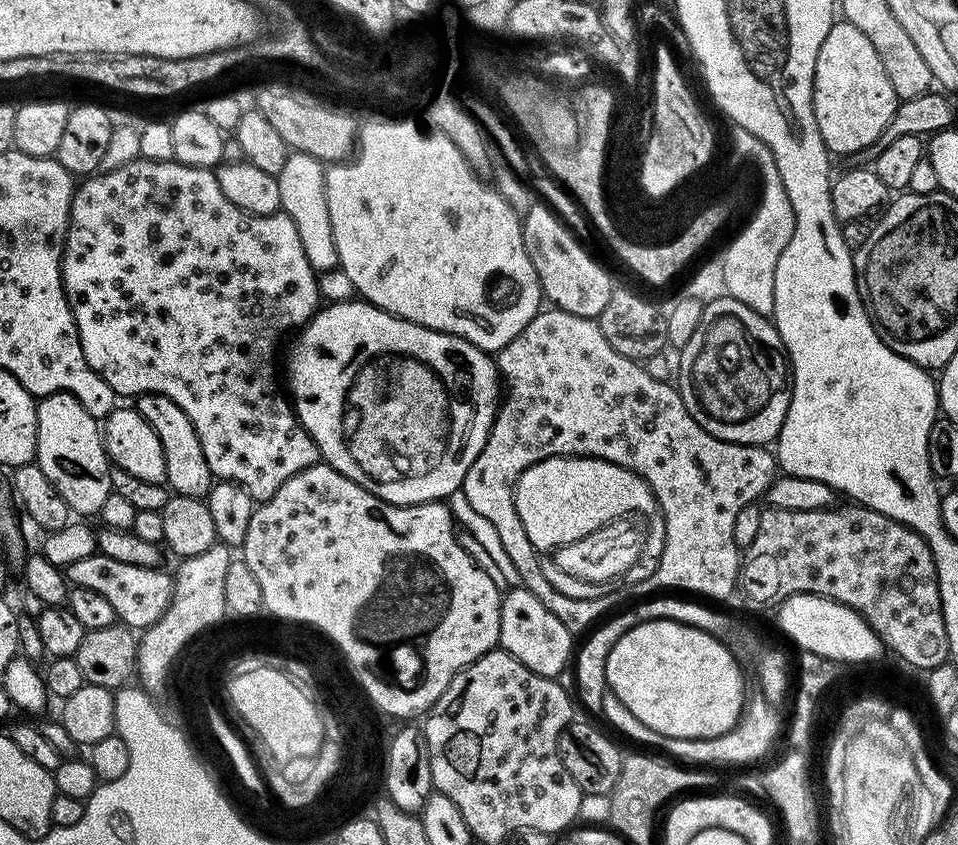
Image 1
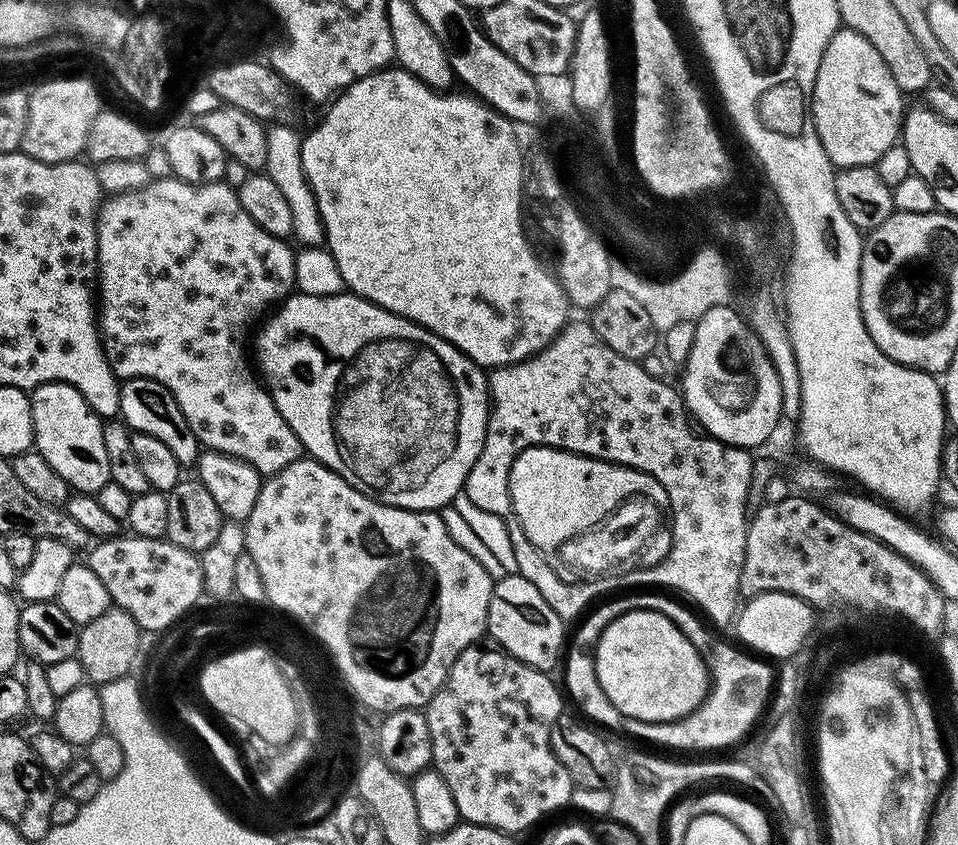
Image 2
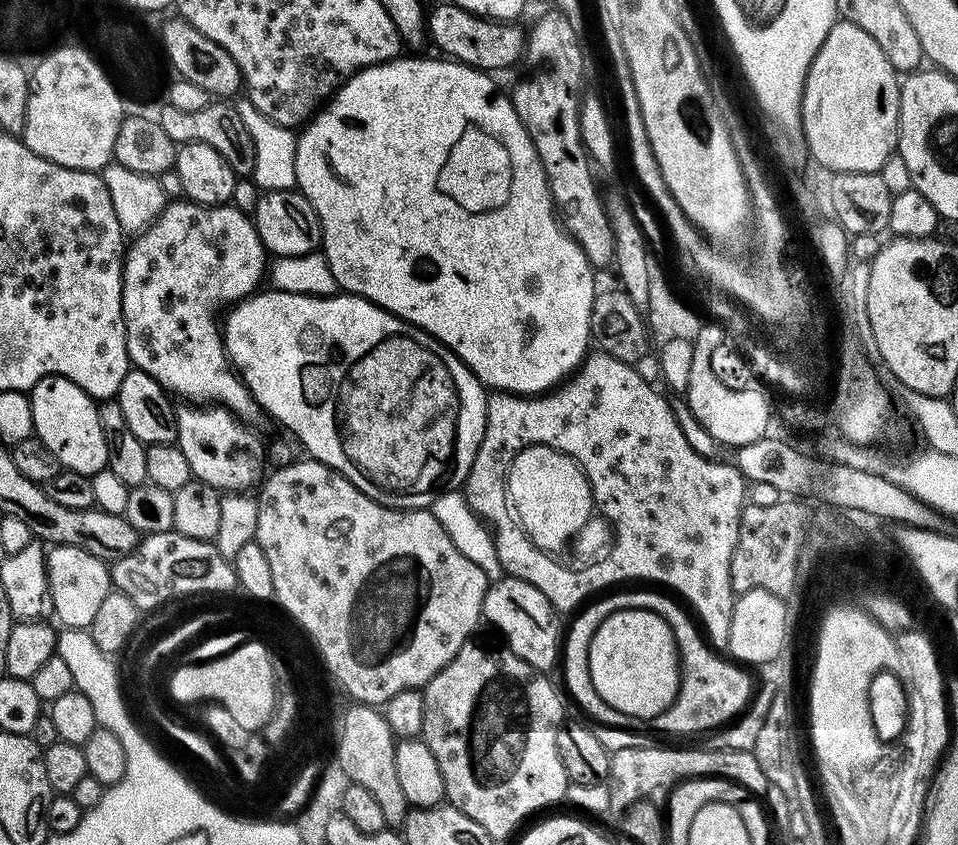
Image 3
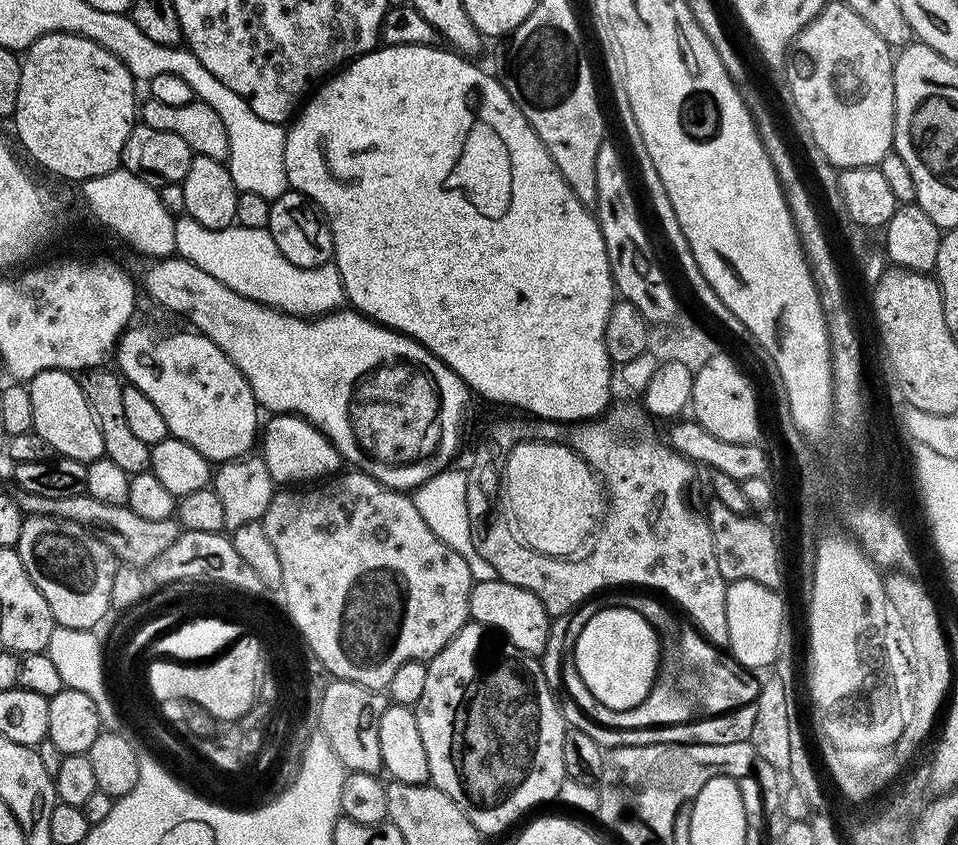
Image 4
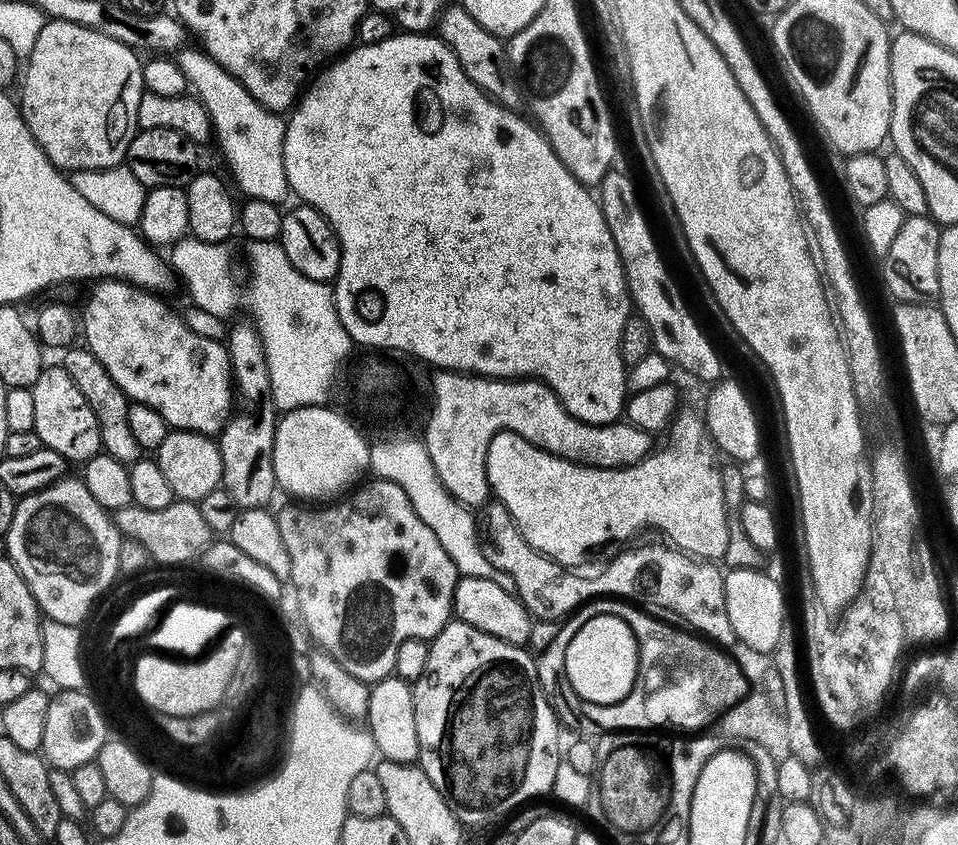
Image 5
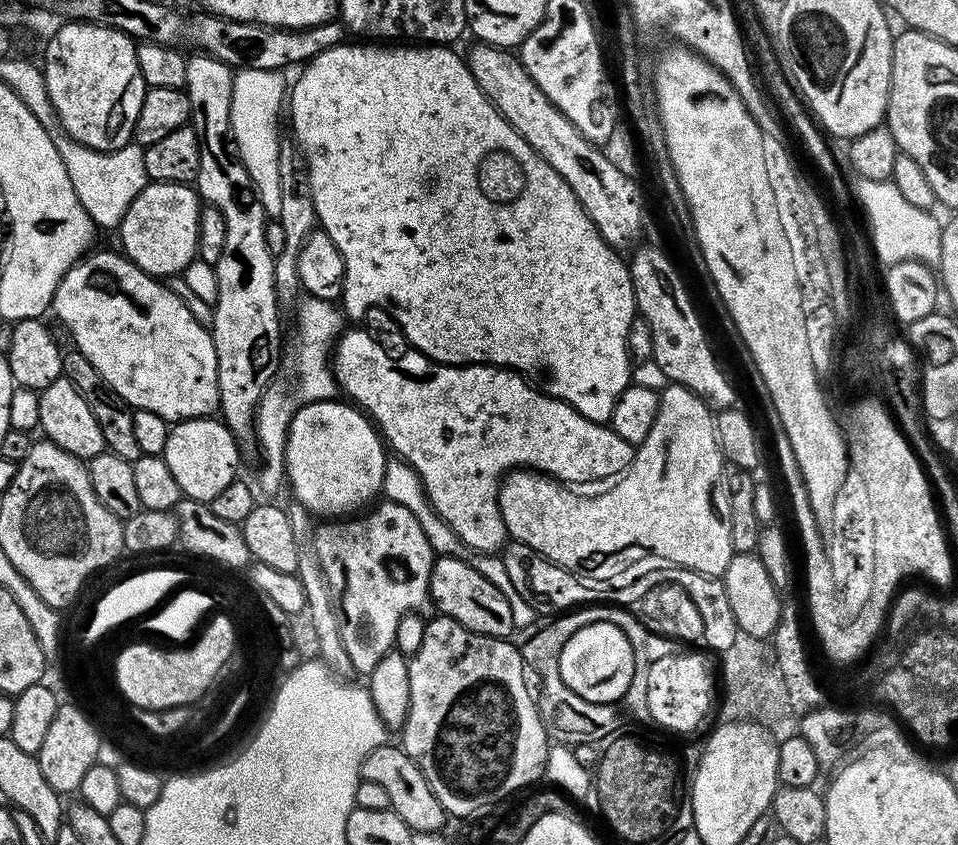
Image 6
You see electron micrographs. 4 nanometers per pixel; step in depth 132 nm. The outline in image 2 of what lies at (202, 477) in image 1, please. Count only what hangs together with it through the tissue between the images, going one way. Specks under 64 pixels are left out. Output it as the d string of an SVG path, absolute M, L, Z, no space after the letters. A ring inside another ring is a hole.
M134 378L125 380L120 386L119 419L128 425L133 433L150 434L150 438L158 438L174 454L181 466L195 465L199 460L202 445L196 440L194 430L190 430L190 422L186 422L186 414L182 414L182 406L174 402L174 394L162 386L162 382L154 382L150 378Z

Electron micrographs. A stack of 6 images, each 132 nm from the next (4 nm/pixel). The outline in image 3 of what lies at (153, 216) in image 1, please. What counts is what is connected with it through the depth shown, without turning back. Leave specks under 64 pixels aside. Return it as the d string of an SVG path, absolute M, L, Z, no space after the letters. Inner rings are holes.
M181 198L165 203L158 219L133 240L136 241L133 244L131 241L124 253L122 282L122 314L131 367L150 374L165 392L176 398L181 396L184 399L181 401L196 406L227 408L244 424L260 426L266 420L266 413L229 364L222 324L218 319L222 310L248 299L263 285L260 284L263 280L265 283L270 253L256 232L253 217L233 208L231 203L202 205Z

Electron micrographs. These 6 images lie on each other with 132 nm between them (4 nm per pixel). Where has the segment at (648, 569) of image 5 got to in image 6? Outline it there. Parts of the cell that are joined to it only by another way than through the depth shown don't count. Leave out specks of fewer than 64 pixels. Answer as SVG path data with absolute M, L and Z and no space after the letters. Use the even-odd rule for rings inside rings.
M509 539L505 543L499 553L499 558L502 566L506 566L506 571L508 571L514 587L521 592L522 598L526 598L526 602L530 602L530 606L534 606L537 614L567 613L569 610L587 605L589 602L607 601L608 594L613 596L611 599L617 605L624 606L629 603L630 598L641 595L642 589L652 588L658 583L668 581L684 587L686 593L690 594L692 600L695 600L694 604L699 605L698 611L703 613L703 625L705 626L703 643L712 647L716 654L728 650L734 641L734 636L741 632L738 622L734 618L734 610L730 607L730 598L726 595L724 581L718 576L707 576L704 573L695 572L693 569L681 567L658 569L641 575L638 583L625 588L613 588L609 592L607 587L593 586L591 583L585 582L575 573L566 571L562 566L558 566L542 554L538 554L530 546L514 539Z

